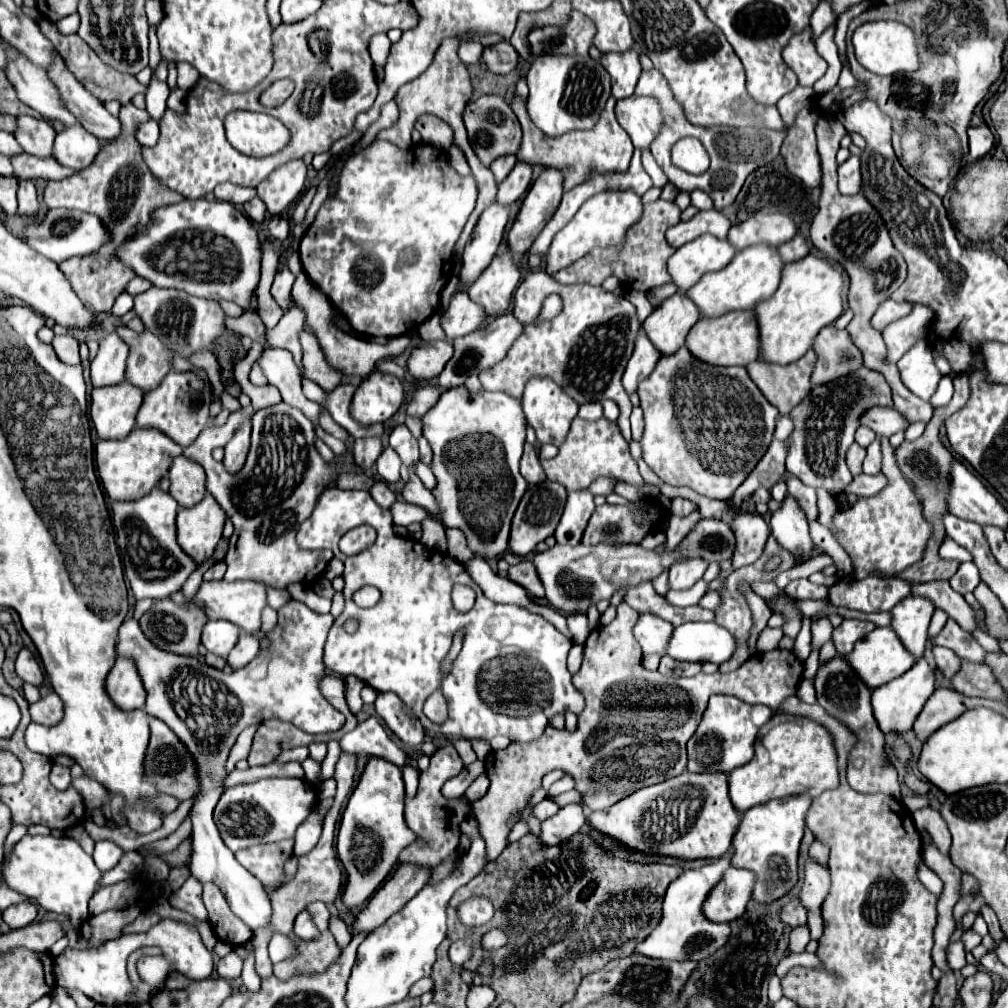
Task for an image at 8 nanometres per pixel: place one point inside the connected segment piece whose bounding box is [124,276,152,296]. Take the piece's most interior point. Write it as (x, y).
(136, 285)

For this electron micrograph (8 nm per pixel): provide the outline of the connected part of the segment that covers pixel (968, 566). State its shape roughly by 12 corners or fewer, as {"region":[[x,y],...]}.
{"region":[[964,562],[950,578],[962,596],[972,592],[980,574],[972,562]]}

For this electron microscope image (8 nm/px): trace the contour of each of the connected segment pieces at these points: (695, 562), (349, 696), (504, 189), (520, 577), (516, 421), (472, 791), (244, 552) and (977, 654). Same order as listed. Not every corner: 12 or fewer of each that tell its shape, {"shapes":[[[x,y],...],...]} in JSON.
{"shapes":[[[686,558],[670,568],[670,588],[686,590],[706,572],[708,562]],[[346,676],[346,702],[350,710],[362,708],[360,690],[364,682]],[[518,162],[502,184],[496,202],[514,204],[528,190],[532,166]],[[528,558],[508,570],[532,596],[544,598],[544,586]],[[452,388],[424,414],[438,514],[474,556],[508,552],[528,488],[520,400]],[[482,774],[468,786],[464,796],[470,802],[488,792],[488,776]],[[284,402],[252,416],[244,470],[182,456],[234,524],[224,580],[314,582],[330,550],[296,528],[330,484],[314,426]],[[948,618],[932,644],[960,658],[982,662],[986,650]]]}

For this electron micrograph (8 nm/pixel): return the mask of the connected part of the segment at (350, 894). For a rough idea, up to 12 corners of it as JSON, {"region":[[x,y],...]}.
{"region":[[372,756],[348,800],[342,900],[366,904],[418,840],[402,770]]}

